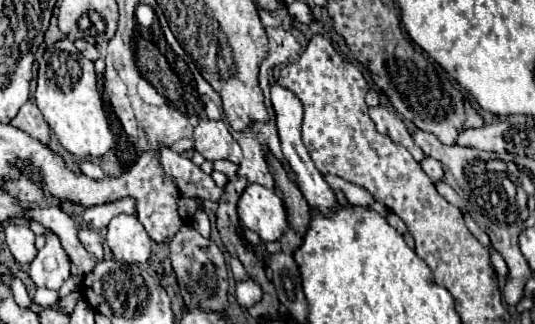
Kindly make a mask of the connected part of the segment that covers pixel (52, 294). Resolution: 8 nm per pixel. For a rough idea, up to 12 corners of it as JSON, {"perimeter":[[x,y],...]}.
{"perimeter":[[38,289],[34,303],[48,307],[58,299],[52,289]]}

